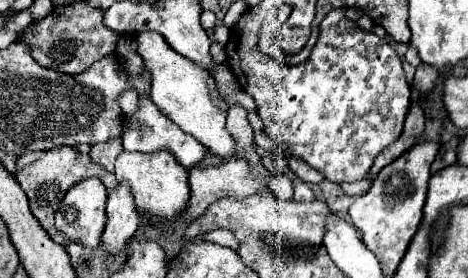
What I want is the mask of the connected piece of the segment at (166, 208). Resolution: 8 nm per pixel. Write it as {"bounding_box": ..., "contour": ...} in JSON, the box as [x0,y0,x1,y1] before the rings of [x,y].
{"bounding_box":[116,151,190,221],"contour":[[[122,151],[116,159],[116,179],[122,181],[136,199],[136,207],[148,221],[174,221],[188,203],[190,187],[188,187],[188,171],[180,167],[176,157],[166,151],[154,153],[128,153]]]}

